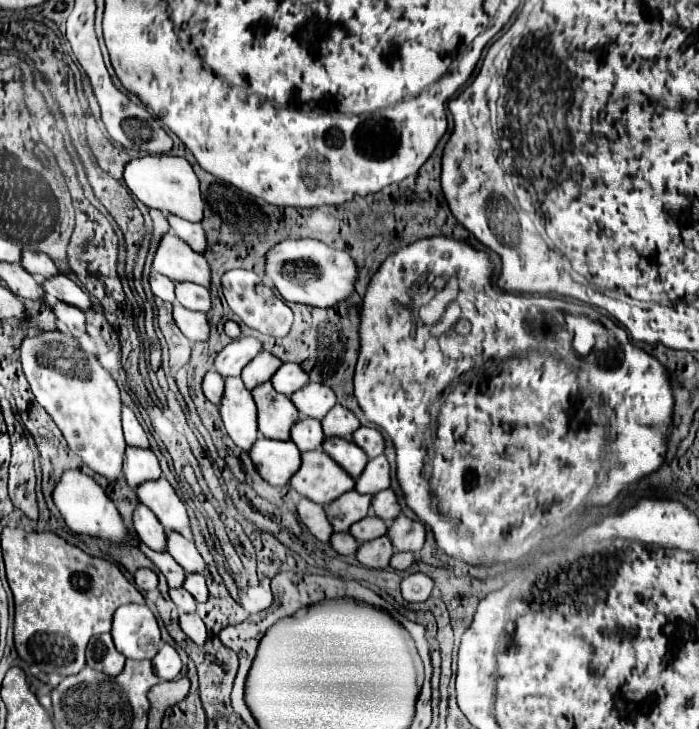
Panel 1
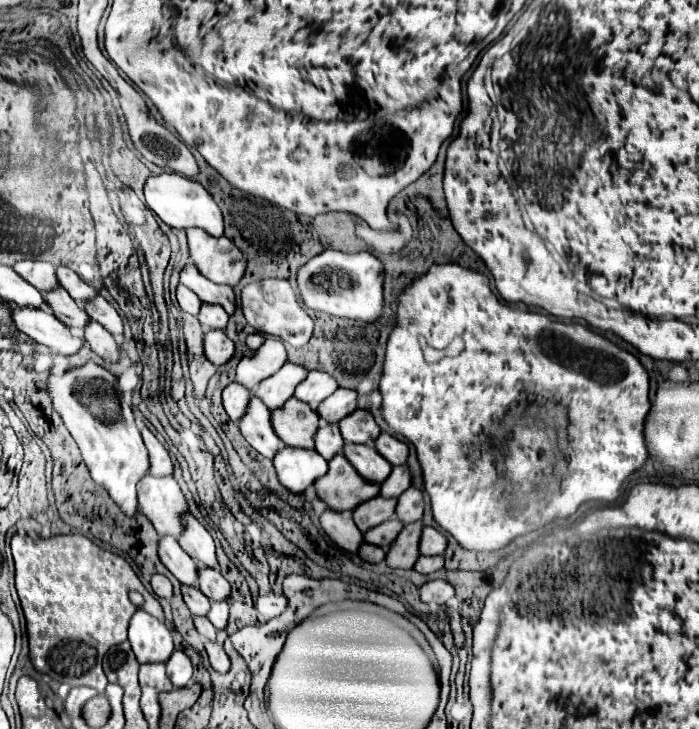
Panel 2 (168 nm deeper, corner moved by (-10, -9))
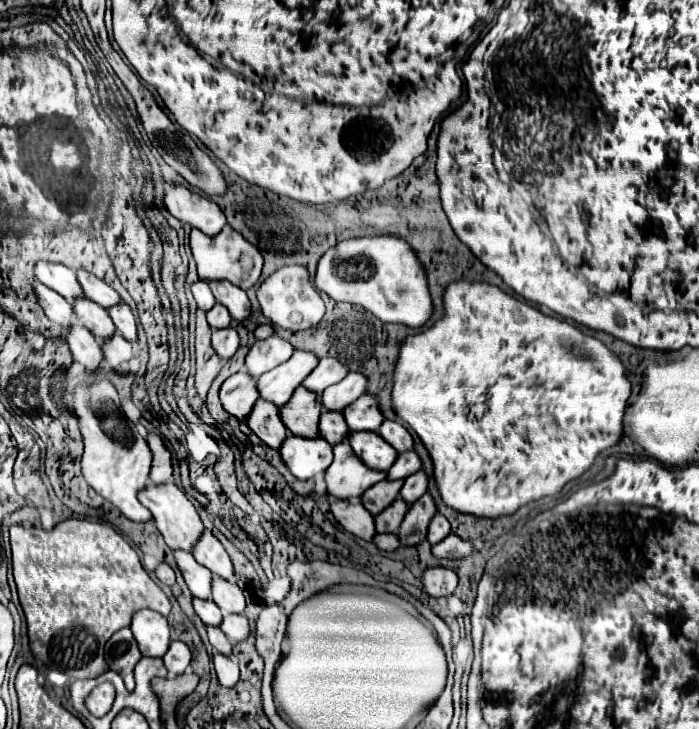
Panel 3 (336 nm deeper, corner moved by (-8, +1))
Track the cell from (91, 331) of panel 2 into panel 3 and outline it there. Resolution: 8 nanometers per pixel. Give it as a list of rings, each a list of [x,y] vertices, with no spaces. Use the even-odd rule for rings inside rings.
[[[113,336],[111,340],[107,340],[103,344],[103,356],[105,356],[105,364],[119,372],[119,374],[129,374],[129,360],[131,360],[131,344],[121,338],[121,336]]]

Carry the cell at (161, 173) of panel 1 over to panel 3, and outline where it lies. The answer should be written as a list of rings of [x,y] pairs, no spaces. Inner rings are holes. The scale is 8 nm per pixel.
[[[169,186],[165,206],[181,222],[189,222],[193,228],[199,228],[209,236],[219,234],[225,226],[225,214],[221,208],[209,198],[201,198],[199,194],[187,190],[185,186]]]

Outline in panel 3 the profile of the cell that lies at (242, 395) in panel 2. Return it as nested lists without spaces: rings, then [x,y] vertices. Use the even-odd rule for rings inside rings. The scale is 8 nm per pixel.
[[[237,372],[233,376],[229,376],[223,384],[221,384],[221,390],[219,390],[219,398],[221,398],[221,404],[223,408],[239,418],[239,420],[245,420],[255,404],[255,400],[259,398],[259,392],[257,392],[257,382],[251,378],[251,374],[247,372]]]

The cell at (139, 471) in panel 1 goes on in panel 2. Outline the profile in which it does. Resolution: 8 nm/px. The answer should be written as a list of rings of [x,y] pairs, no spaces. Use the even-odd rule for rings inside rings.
[[[151,474],[143,476],[137,488],[139,510],[153,522],[159,536],[181,534],[181,512],[187,510],[185,496],[173,476],[155,478]]]

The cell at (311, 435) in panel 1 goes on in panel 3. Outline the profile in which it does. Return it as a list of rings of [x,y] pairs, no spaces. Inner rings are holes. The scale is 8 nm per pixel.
[[[323,410],[319,430],[321,430],[321,438],[325,438],[329,444],[339,444],[349,436],[349,426],[341,412]]]

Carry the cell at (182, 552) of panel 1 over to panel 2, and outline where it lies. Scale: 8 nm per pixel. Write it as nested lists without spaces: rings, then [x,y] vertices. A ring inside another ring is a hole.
[[[199,564],[199,588],[209,600],[225,600],[229,596],[229,582],[215,570]]]

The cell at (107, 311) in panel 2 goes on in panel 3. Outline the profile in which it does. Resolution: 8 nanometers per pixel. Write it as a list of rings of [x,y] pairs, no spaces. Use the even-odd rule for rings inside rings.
[[[119,304],[119,306],[113,306],[107,310],[111,320],[115,322],[117,326],[117,332],[129,340],[129,342],[137,342],[137,326],[135,326],[135,318],[133,318],[133,312],[127,304]]]

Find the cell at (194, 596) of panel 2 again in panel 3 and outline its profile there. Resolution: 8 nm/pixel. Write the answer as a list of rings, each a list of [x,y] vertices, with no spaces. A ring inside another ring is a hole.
[[[193,598],[193,608],[197,612],[197,616],[203,620],[205,626],[215,626],[219,628],[221,626],[221,610],[217,608],[217,604],[213,600],[199,600],[199,598]]]

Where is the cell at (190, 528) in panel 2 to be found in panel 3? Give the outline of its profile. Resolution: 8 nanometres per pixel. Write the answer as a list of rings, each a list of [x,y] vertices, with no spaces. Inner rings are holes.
[[[205,530],[203,536],[199,538],[199,542],[195,544],[193,556],[201,566],[209,568],[215,576],[235,580],[235,570],[233,570],[233,562],[229,558],[229,554],[225,552],[223,544],[209,530]]]

